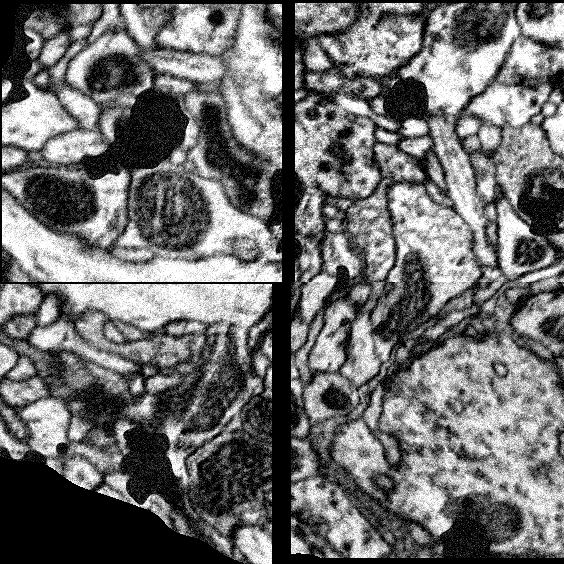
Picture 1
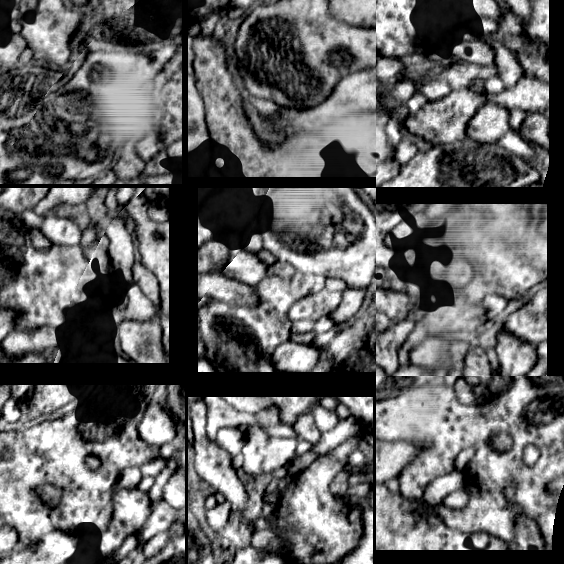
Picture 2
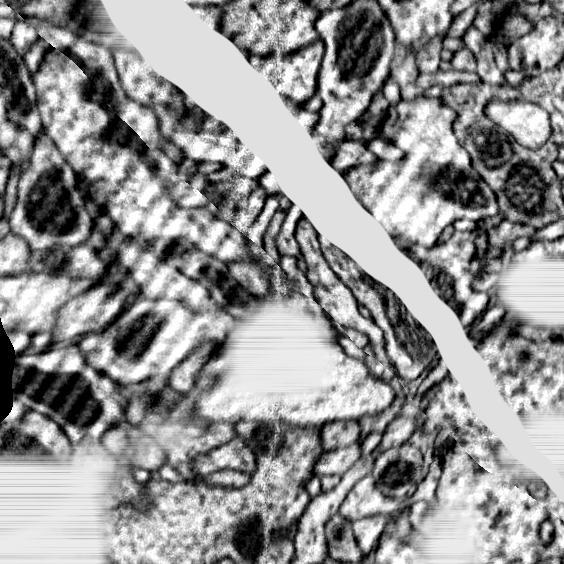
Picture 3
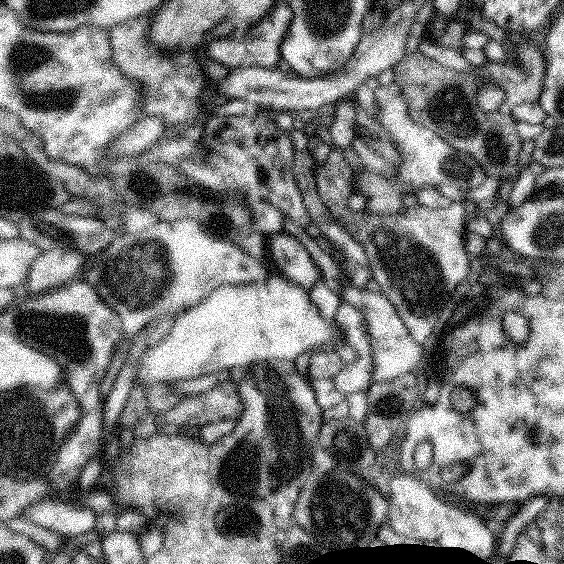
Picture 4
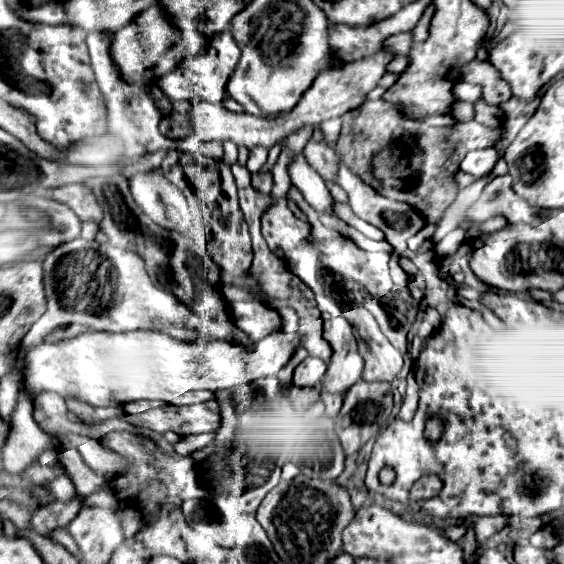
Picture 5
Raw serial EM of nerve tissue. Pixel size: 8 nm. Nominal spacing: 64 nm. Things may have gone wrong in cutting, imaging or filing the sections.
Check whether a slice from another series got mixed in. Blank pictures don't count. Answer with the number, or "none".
2

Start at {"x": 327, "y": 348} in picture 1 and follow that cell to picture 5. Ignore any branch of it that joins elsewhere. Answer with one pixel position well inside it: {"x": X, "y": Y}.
{"x": 346, "y": 366}

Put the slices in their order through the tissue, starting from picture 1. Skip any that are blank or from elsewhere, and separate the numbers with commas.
1, 5, 4, 3

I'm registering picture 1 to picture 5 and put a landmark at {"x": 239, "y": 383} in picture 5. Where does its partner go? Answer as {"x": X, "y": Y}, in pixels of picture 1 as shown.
{"x": 224, "y": 322}

